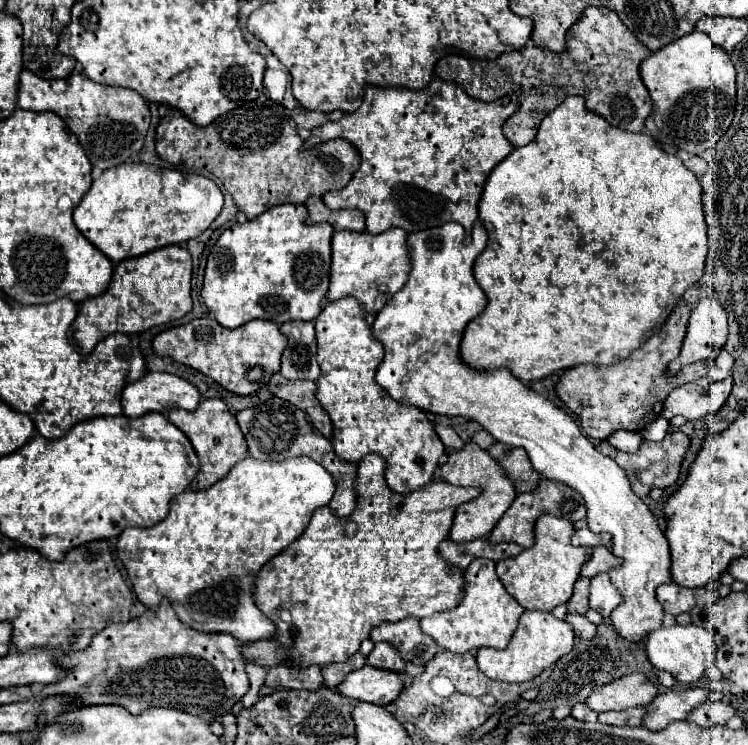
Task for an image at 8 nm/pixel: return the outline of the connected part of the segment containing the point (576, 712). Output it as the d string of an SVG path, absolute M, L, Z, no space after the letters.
M580 703L580 705L576 705L576 707L572 709L570 717L578 719L578 721L596 721L598 713L596 713L596 711L592 711L592 709L588 709L584 703Z

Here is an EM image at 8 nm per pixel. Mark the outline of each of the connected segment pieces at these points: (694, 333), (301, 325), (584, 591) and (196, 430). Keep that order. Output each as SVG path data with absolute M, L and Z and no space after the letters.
M706 297L692 309L688 331L676 361L668 365L670 373L678 373L684 365L714 359L726 343L728 315L718 299Z
M288 321L280 327L288 337L282 355L280 373L286 379L318 379L320 367L316 363L316 335L312 321Z
M578 579L578 581L574 583L574 595L572 595L570 601L566 603L568 613L584 615L584 613L588 611L588 585L590 585L588 579Z
M218 397L204 399L194 411L172 409L168 413L168 421L172 421L172 425L176 425L190 439L190 443L200 459L200 473L196 475L196 479L190 485L192 491L212 487L214 483L224 479L238 461L242 461L248 455L248 449L246 449L242 431L236 423L236 417L228 411L226 403L220 401Z

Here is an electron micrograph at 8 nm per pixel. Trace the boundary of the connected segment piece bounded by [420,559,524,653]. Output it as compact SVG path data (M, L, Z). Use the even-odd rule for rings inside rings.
M476 559L464 571L464 597L458 607L450 611L442 611L420 621L420 627L426 635L430 635L442 649L452 653L468 653L480 647L504 649L510 643L510 637L516 631L518 619L524 613L520 603L504 591L496 575L496 563L490 559Z

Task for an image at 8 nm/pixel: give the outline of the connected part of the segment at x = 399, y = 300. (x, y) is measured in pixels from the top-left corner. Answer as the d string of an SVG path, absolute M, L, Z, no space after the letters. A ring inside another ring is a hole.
M480 221L474 223L474 237L472 243L464 243L464 227L460 223L444 223L440 227L432 227L426 231L418 231L408 235L408 255L410 255L410 275L404 287L382 307L382 311L376 315L372 325L372 335L384 345L384 359L376 371L376 383L388 391L392 399L398 403L414 405L422 411L430 411L436 415L446 417L468 417L472 421L478 421L496 441L524 447L532 467L546 475L548 479L562 481L568 487L582 493L588 515L586 521L592 531L608 531L612 536L613 555L616 555L622 563L620 567L610 571L610 581L616 585L616 589L624 595L622 605L610 615L610 623L614 629L626 639L626 641L642 641L646 635L654 629L662 627L664 611L656 599L656 589L660 583L672 581L670 577L670 551L668 541L664 533L660 531L654 515L644 505L644 501L632 493L630 483L624 475L624 469L618 467L610 457L596 451L596 447L582 435L576 421L562 409L558 409L552 401L538 395L536 391L528 389L520 379L516 379L508 369L496 369L496 371L474 371L466 367L458 355L458 343L462 339L462 331L480 311L486 307L486 295L478 287L472 267L476 257L484 251L488 241L486 229Z

